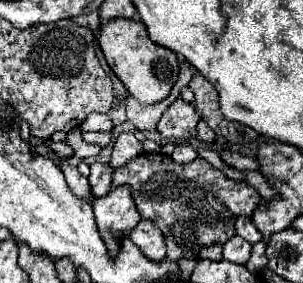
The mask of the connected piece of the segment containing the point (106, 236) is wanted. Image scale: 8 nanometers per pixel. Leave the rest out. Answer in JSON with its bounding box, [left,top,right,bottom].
[94,188,140,258]

